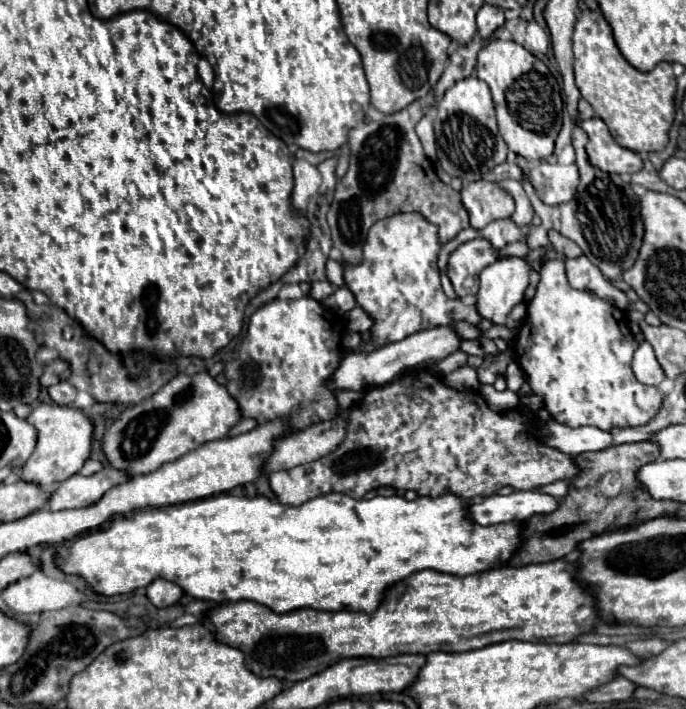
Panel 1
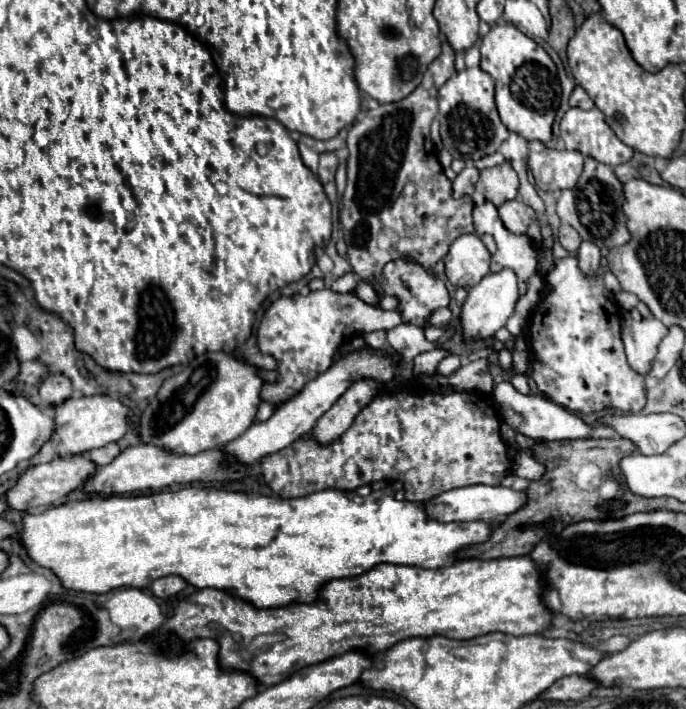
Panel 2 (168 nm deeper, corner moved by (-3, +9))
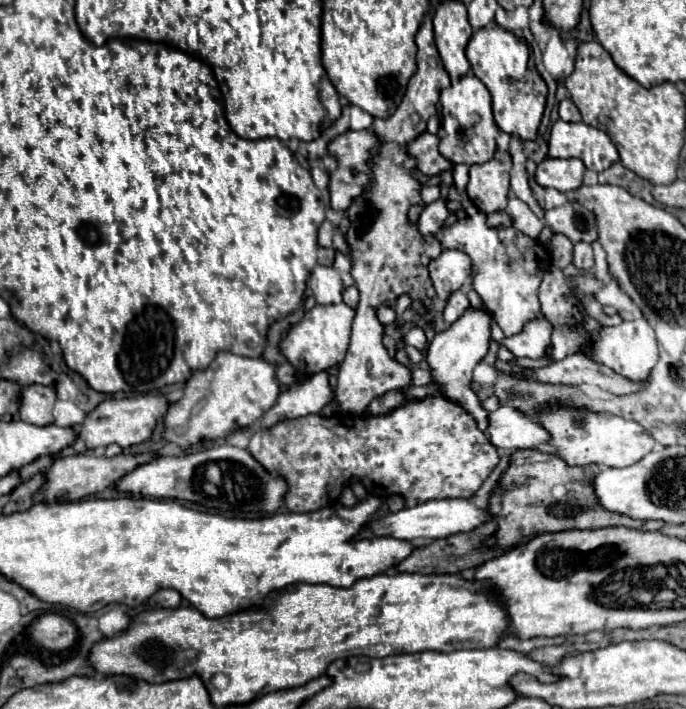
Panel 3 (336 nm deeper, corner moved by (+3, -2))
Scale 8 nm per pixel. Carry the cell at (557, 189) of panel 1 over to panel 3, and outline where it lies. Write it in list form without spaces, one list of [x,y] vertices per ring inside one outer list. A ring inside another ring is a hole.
[[[544,158],[534,174],[534,180],[542,188],[554,188],[558,192],[572,192],[582,186],[584,176],[584,164],[578,158],[568,160],[556,160],[556,158]]]

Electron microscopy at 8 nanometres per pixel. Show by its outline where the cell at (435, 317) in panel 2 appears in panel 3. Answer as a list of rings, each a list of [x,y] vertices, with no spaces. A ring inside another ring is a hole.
[[[316,304],[312,310],[308,310],[302,320],[298,320],[294,326],[288,328],[288,332],[282,336],[278,348],[284,354],[284,358],[296,368],[296,376],[300,380],[306,380],[322,370],[328,370],[332,366],[338,366],[350,344],[350,330],[352,330],[354,310],[350,306],[342,304]]]

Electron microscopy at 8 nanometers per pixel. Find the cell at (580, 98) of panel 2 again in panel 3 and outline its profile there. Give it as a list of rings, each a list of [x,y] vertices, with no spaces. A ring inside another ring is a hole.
[[[564,98],[560,102],[560,118],[566,122],[580,122],[580,112],[570,98]]]

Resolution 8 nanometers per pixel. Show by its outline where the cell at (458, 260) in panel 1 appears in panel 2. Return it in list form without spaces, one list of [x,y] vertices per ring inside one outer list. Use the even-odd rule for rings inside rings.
[[[460,235],[444,257],[446,277],[454,287],[472,287],[488,275],[490,253],[476,235]]]

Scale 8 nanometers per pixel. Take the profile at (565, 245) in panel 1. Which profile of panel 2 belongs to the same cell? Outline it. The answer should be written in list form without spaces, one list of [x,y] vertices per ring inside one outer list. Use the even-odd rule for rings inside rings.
[[[562,225],[562,227],[560,227],[558,241],[560,241],[560,245],[562,245],[566,251],[570,251],[572,255],[578,251],[578,247],[580,247],[580,243],[582,243],[578,231],[572,229],[570,225]]]

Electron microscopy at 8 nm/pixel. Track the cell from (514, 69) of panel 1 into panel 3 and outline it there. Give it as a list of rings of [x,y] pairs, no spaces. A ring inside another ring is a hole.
[[[486,26],[472,34],[466,48],[466,58],[474,76],[482,80],[492,94],[492,110],[498,128],[510,136],[518,136],[520,140],[536,140],[548,88],[536,70],[528,70],[528,46],[500,26]]]

